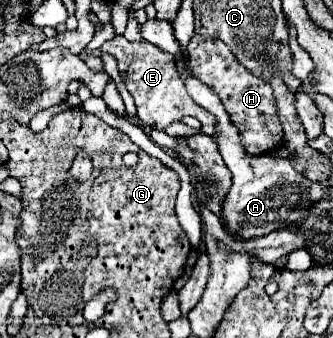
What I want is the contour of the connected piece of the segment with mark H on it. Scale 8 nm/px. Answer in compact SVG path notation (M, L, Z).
M193 36L187 46L189 52L189 66L193 74L203 80L207 86L213 88L213 92L221 98L231 122L239 128L243 144L249 154L267 154L283 144L283 130L281 122L277 118L273 88L263 78L247 72L243 64L239 64L233 56L233 52L223 44L219 38L209 36Z

